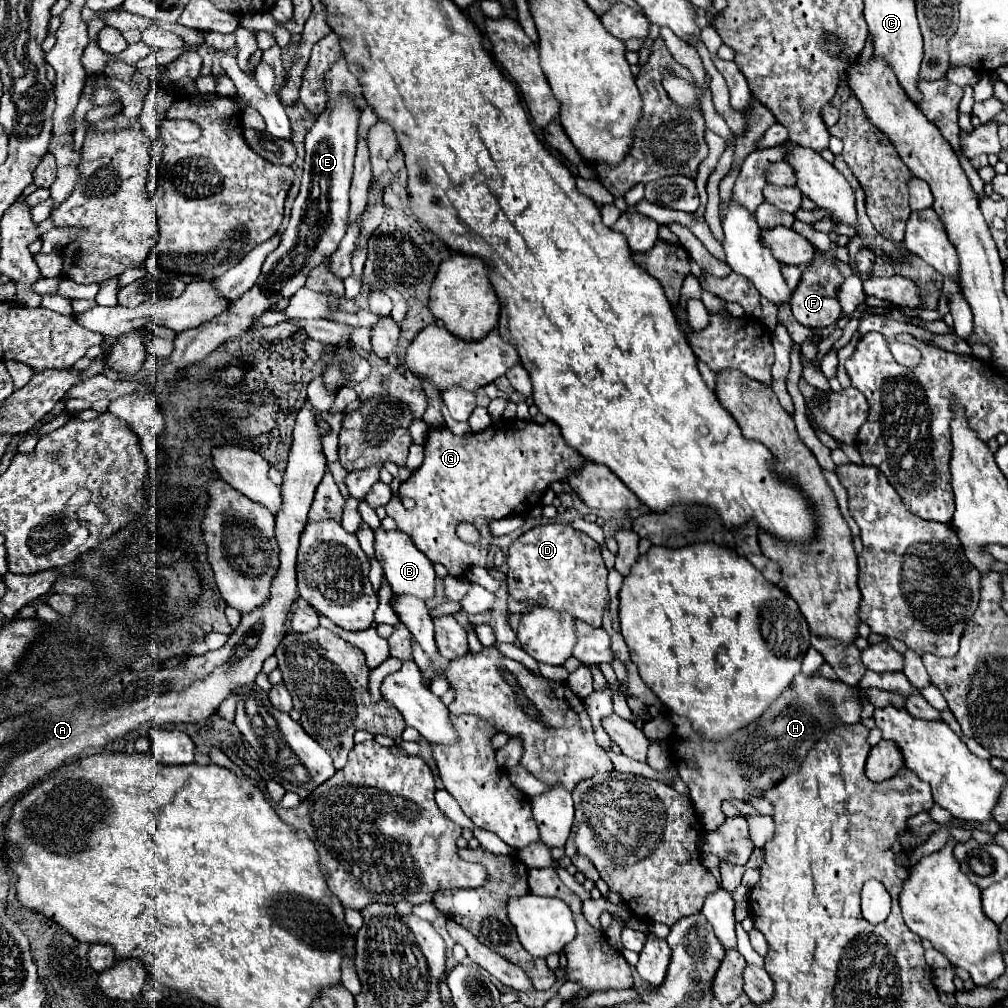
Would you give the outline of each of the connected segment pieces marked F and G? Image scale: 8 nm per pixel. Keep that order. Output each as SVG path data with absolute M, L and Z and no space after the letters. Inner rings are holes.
M817 251L813 261L803 269L801 281L797 285L797 289L793 291L793 315L795 319L805 325L805 327L813 327L815 325L835 325L837 319L841 317L841 305L837 299L837 287L845 281L845 277L839 273L839 269L831 263L831 257L827 257L825 253Z
M501 419L491 427L487 427L485 431L471 433L465 437L453 435L447 427L431 429L429 439L425 443L423 465L417 471L413 471L411 477L399 487L399 499L391 499L385 505L385 509L387 509L387 515L397 521L397 527L413 537L419 551L423 551L433 563L443 563L449 575L459 577L459 575L465 575L473 565L485 567L487 547L493 541L493 535L489 533L489 527L487 527L491 521L531 511L553 481L567 479L569 471L581 467L583 461L585 459L577 451L567 447L559 427L551 421L547 421L545 425L537 425L533 421L527 423L519 419L513 419L513 421ZM405 497L415 501L413 509L403 507L401 499ZM459 523L475 525L481 533L481 541L477 545L471 545L457 539L455 529Z

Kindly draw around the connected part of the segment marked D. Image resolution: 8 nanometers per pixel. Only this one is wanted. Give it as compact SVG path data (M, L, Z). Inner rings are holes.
M565 523L537 525L511 543L507 565L509 565L507 585L509 585L509 593L515 599L519 599L519 601L533 599L543 607L549 607L555 611L565 611L579 621L585 621L593 627L601 627L603 611L607 605L607 567L601 557L601 545L597 541L593 541L589 535L575 531L571 525L565 525Z

